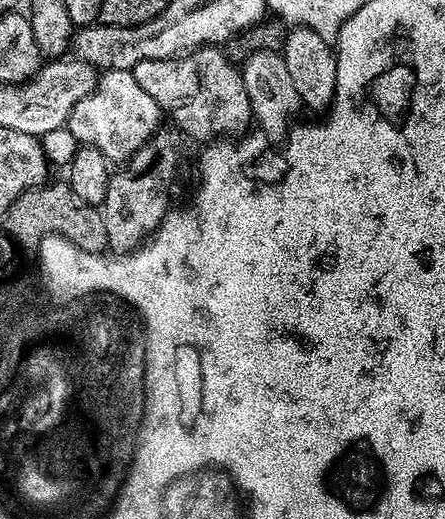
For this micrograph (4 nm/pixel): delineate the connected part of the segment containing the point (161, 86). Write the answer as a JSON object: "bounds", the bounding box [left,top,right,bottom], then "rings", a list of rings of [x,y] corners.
{"bounds":[131,45,253,141],"rings":[[[216,45],[198,47],[194,51],[175,55],[173,59],[143,59],[138,61],[131,69],[134,81],[154,97],[161,112],[168,115],[173,124],[185,136],[192,139],[204,139],[200,141],[215,141],[221,137],[236,137],[249,130],[248,122],[253,122],[250,97],[246,93],[244,77],[239,66],[236,67],[223,55],[221,48]]]}

